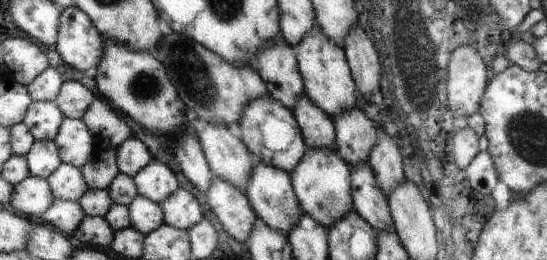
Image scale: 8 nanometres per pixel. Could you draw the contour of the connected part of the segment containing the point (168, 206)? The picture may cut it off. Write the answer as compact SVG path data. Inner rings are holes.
M178 188L159 205L164 211L165 223L181 230L188 231L204 218L196 197L183 188Z

